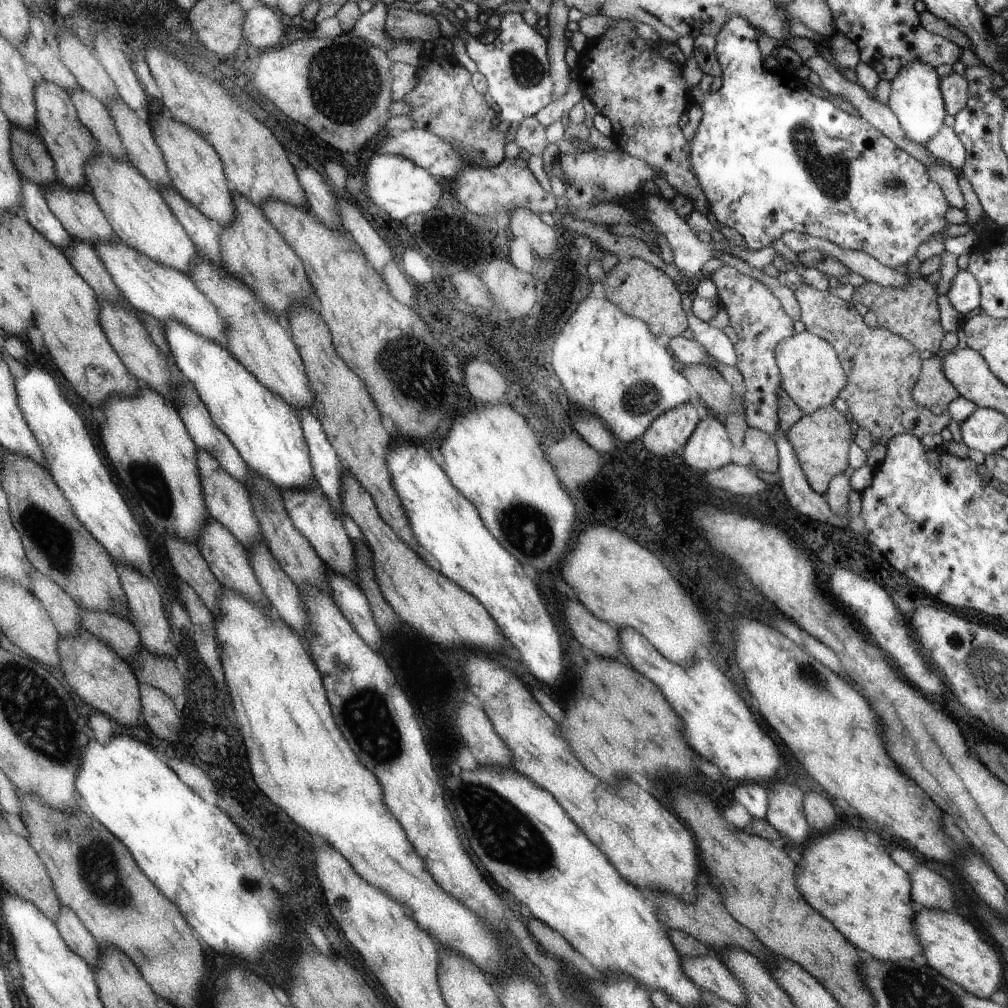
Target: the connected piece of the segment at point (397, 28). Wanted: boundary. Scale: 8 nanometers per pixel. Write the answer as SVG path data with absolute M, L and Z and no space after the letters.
M387 8L387 33L397 41L433 41L441 36L438 21L432 13L404 8Z

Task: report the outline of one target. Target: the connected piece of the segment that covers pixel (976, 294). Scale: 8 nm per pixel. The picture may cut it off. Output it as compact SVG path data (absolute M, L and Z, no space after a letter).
M959 269L952 279L946 298L961 315L980 307L981 288L978 279L968 270Z

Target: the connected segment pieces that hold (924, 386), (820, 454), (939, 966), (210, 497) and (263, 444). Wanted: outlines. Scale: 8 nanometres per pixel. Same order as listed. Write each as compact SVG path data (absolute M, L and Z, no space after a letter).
M942 354L932 355L931 358L922 361L911 397L924 408L930 408L933 404L946 408L960 397L958 389L945 375Z
M833 405L819 408L811 415L804 415L787 431L798 462L802 467L808 484L818 494L824 495L833 476L844 472L848 468L848 448L852 444L852 430L842 412L838 412Z
M924 907L915 914L914 930L921 947L923 948L923 962L930 965L944 978L959 984L966 992L977 997L989 999L990 994L998 989L1005 989L1006 974L1002 968L1002 957L1000 952L996 952L990 942L982 938L982 934L976 931L976 925L972 925L962 915L955 911L928 910Z
M198 448L198 464L200 464L200 478L204 480L203 496L206 498L209 514L219 520L249 551L249 548L256 542L263 540L263 534L259 527L259 520L255 517L255 510L251 503L248 488L244 486L235 476L232 476L223 465L218 464L219 460L206 449Z
M168 319L162 322L162 325L166 342L176 366L197 388L214 424L230 439L250 469L254 469L269 478L281 492L286 489L311 487L316 478L313 476L314 471L309 450L299 418L291 404L287 403L276 391L258 380L257 376L249 371L226 347L197 333L182 321Z

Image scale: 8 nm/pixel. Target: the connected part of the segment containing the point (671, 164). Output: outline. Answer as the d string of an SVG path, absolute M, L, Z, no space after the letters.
M617 21L614 28L610 28L602 36L590 39L590 45L585 48L580 56L580 66L577 69L577 78L584 84L588 98L598 108L599 113L608 117L613 126L614 140L623 152L639 159L648 161L651 165L660 168L665 178L676 190L692 199L694 209L707 216L710 209L709 200L701 187L699 178L693 169L691 159L691 144L678 126L680 116L686 112L690 104L688 94L689 84L682 78L682 69L663 58L657 58L650 51L649 42L646 42L628 24L631 21Z

